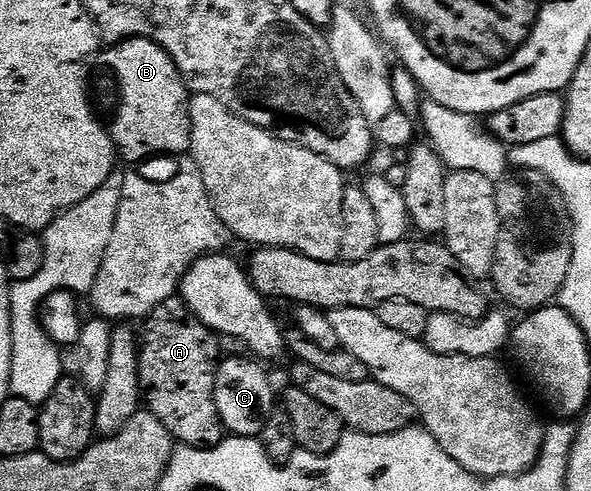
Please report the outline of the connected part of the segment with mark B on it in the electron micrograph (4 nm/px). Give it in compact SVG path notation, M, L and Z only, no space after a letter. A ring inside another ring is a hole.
M132 37L105 49L108 50L101 55L100 61L116 76L116 85L120 88L120 110L110 124L112 143L116 146L117 154L128 161L144 161L159 153L187 154L192 143L192 120L188 114L190 94L174 59L170 59L170 55L158 47L158 43L145 37Z

